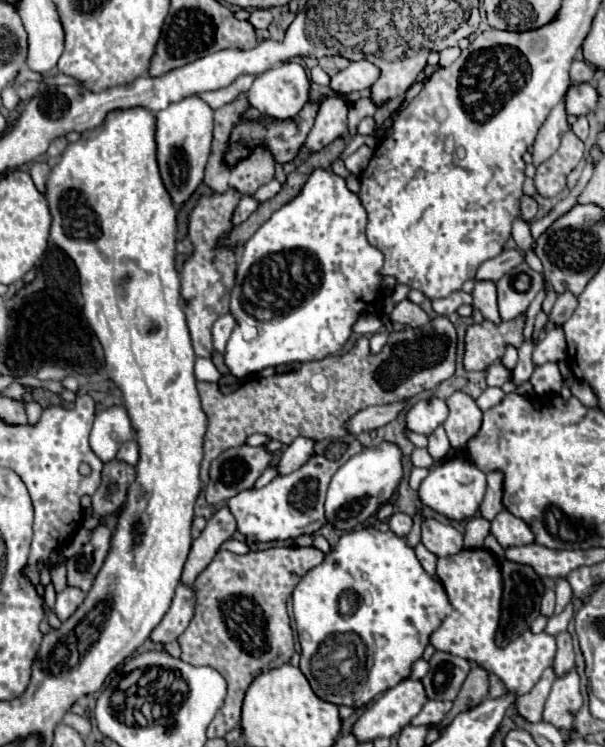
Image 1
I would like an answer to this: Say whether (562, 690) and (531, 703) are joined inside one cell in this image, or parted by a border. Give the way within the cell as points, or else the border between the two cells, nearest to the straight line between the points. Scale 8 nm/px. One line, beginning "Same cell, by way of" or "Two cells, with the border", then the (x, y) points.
Two cells, with the border (543, 719), (545, 703), (548, 699), (548, 696), (550, 695), (551, 687), (553, 686), (553, 683), (556, 681), (557, 676)

